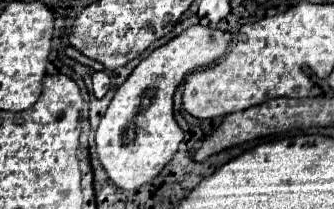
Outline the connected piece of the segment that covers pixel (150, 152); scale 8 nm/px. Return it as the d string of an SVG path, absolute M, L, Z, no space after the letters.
M200 24L190 26L180 36L172 38L168 44L156 48L148 58L144 58L116 90L96 130L96 152L100 164L118 188L140 188L156 178L172 160L184 138L184 132L172 114L174 92L188 72L210 66L226 52L226 48L228 44L222 30L212 30Z

